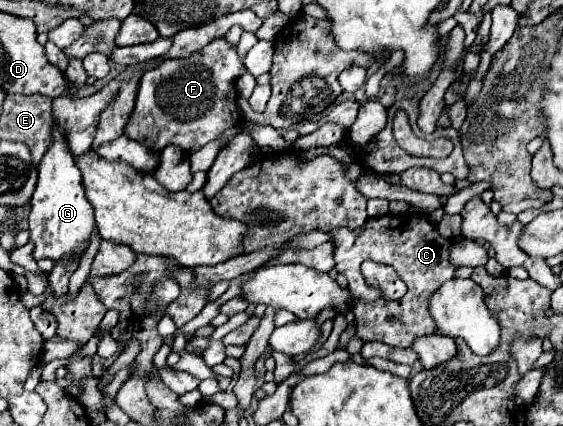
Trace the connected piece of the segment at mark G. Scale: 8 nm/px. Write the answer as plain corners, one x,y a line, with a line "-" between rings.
53,121
51,145
47,147
45,157
39,163
39,181
31,197
29,241
35,245
33,259
39,261
43,257
49,257
53,261
61,261
75,253
85,253
93,229
95,229
93,207
85,197
81,171
77,169
77,163
65,139
63,127
57,121

